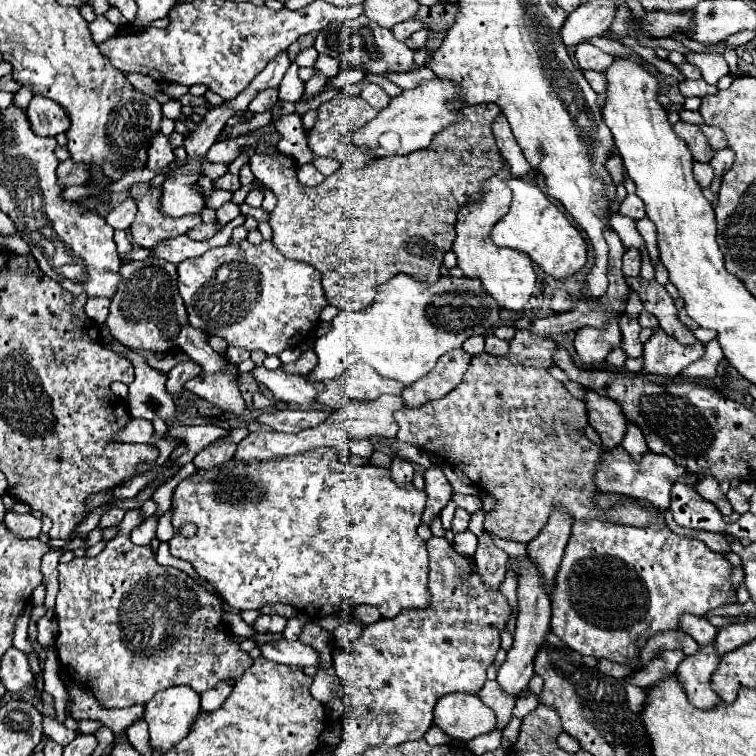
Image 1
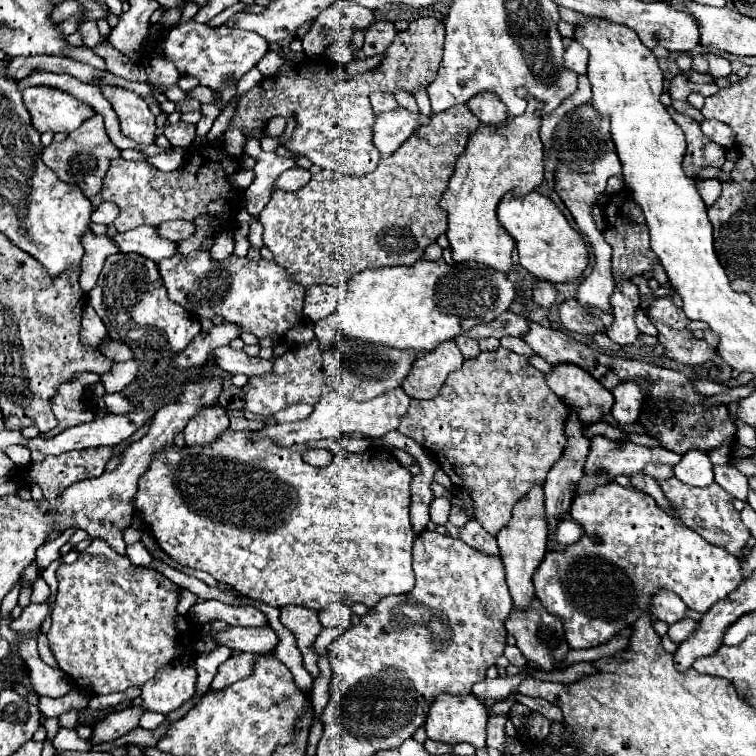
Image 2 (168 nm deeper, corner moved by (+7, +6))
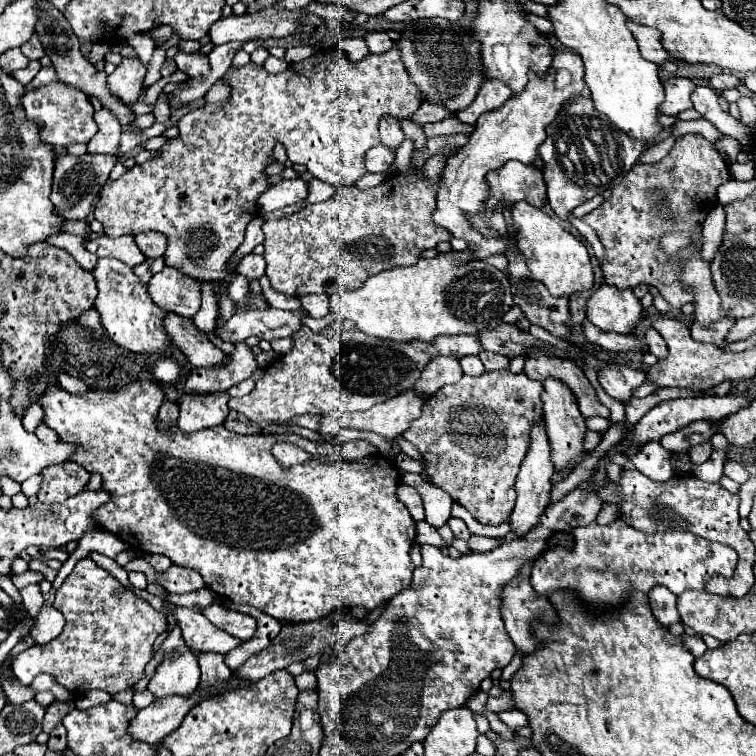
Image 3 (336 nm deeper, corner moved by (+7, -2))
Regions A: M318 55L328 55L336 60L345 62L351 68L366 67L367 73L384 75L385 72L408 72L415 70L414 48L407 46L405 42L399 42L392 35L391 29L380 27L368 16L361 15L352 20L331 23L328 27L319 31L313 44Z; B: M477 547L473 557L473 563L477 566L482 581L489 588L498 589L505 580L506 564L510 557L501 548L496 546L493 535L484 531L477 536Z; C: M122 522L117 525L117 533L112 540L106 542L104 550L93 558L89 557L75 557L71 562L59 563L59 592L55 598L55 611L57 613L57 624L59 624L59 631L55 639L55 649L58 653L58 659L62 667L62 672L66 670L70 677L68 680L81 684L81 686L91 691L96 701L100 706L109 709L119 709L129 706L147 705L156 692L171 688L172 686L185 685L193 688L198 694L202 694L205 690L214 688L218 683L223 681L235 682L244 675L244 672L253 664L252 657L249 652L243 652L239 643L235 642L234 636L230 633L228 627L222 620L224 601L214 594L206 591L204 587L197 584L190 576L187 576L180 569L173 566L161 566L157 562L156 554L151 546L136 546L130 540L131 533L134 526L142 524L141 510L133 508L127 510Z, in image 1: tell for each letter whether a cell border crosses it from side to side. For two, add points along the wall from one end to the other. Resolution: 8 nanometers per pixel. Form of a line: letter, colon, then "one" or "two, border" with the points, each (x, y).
A: one
B: one
C: one

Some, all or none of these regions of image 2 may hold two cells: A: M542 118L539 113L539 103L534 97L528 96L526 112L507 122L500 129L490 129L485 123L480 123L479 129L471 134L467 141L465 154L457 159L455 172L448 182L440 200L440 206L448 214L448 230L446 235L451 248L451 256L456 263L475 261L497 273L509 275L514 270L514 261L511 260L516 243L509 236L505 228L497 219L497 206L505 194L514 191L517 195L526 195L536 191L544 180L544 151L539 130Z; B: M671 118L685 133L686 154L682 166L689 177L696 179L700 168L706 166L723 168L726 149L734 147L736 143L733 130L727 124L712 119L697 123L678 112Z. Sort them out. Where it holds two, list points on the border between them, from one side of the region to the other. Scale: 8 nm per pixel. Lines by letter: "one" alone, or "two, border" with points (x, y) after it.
A: one
B: two, border (700, 123), (699, 127), (702, 133), (725, 149)

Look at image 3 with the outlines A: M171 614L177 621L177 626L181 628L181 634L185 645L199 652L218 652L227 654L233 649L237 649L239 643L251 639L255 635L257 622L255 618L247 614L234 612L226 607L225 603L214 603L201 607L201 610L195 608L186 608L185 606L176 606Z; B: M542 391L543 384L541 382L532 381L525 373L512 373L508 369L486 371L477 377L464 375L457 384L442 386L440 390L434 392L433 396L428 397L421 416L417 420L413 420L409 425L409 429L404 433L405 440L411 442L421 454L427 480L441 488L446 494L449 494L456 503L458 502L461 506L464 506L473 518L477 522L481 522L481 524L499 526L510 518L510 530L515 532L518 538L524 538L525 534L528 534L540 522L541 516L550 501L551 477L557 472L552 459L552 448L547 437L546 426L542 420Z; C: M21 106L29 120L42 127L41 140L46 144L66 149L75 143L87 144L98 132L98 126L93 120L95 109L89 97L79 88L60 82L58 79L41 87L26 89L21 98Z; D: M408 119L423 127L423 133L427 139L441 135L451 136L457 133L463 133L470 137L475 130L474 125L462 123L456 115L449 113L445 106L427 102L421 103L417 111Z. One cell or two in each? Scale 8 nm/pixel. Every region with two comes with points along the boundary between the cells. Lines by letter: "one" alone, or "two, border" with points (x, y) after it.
A: two, border (199, 611), (218, 628), (235, 637), (240, 642)
B: two, border (541, 420), (530, 428), (528, 449), (516, 473), (515, 503), (510, 517)
C: one
D: two, border (451, 115), (438, 121), (428, 121), (423, 126)

